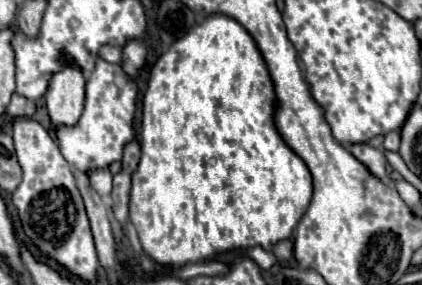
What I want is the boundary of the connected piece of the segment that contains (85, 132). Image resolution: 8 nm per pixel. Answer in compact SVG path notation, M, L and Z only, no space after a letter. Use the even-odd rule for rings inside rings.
M104 59L96 61L96 69L86 81L84 113L76 127L56 127L58 145L66 161L84 173L96 169L108 169L114 161L122 161L124 147L134 141L134 115L136 115L138 85L124 73L120 65Z

